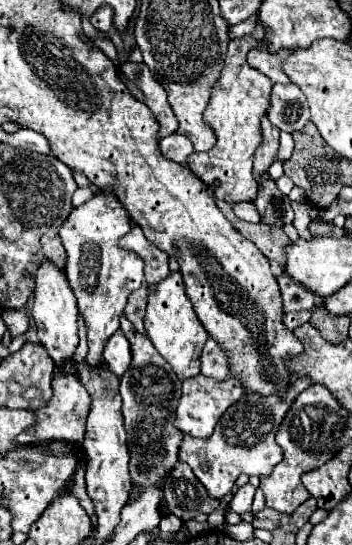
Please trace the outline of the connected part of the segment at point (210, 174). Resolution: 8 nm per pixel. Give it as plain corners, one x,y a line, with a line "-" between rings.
245,36
229,42
225,68
211,92
211,102
203,114
203,118
215,130
217,146
209,152
193,152
187,160
189,170
195,172
209,186
209,190
213,190
217,198
229,204
253,200
257,196
257,182
253,178
253,156
263,142
261,118
267,116
267,110
271,108
269,98
273,82
259,70
247,66
247,54
253,48
267,50
269,48
267,38
257,40
253,36

